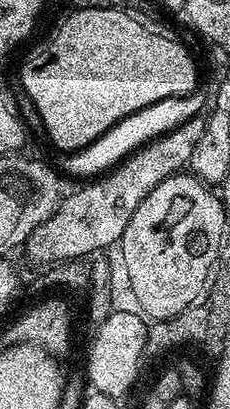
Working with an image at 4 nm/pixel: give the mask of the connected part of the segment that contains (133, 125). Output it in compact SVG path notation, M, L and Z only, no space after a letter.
M196 89L187 95L182 95L180 98L165 98L164 101L153 103L150 106L145 106L144 109L138 110L134 114L130 114L126 118L122 118L120 122L117 122L112 129L102 134L96 141L90 143L88 146L71 152L68 156L65 156L64 169L72 177L76 179L82 179L78 181L84 181L87 179L94 179L107 174L110 170L113 170L118 164L120 164L127 156L133 151L137 151L144 144L149 143L153 139L157 139L159 136L166 134L169 131L178 127L181 123L186 123L188 120L197 118L201 113L206 103L206 95L202 92L202 89Z

